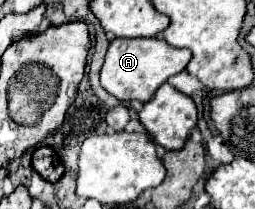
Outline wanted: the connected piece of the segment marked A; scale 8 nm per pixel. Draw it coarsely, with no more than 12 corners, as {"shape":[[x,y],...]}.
{"shape":[[162,38],[110,42],[100,82],[120,102],[148,102],[190,50]]}

